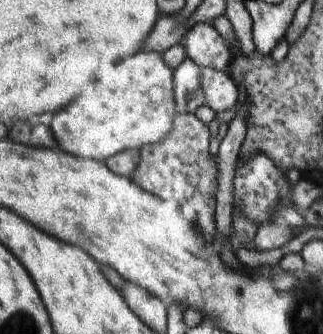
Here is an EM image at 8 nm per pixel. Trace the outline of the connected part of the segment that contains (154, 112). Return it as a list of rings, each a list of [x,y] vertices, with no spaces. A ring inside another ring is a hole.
[[[139,52],[113,68],[111,74],[107,74],[103,80],[97,82],[97,86],[91,88],[91,92],[79,96],[67,110],[61,110],[55,114],[51,130],[55,126],[55,140],[59,148],[65,152],[71,152],[75,156],[83,156],[96,161],[104,162],[113,154],[129,150],[140,149],[147,144],[161,142],[175,118],[175,102],[173,102],[173,72],[163,62],[163,56],[158,52]]]

